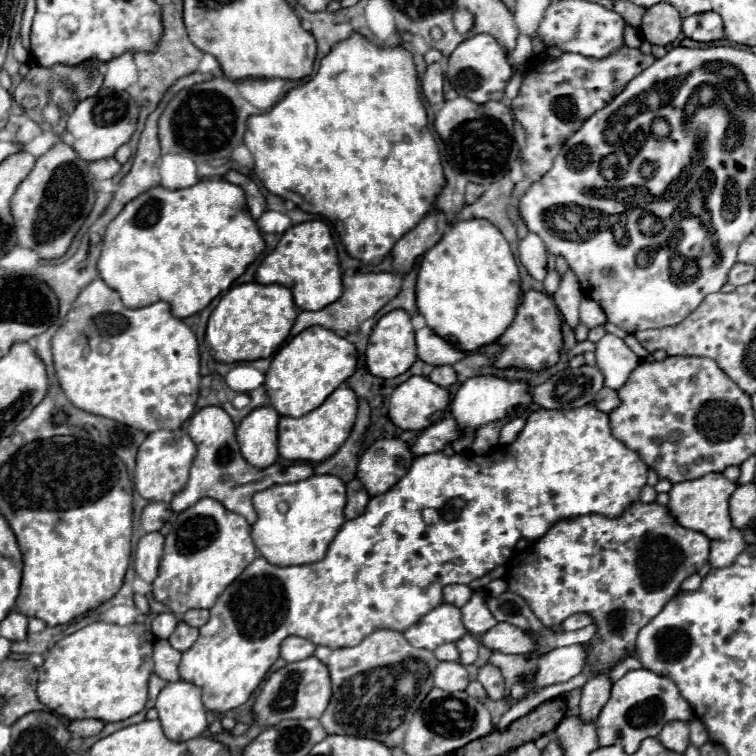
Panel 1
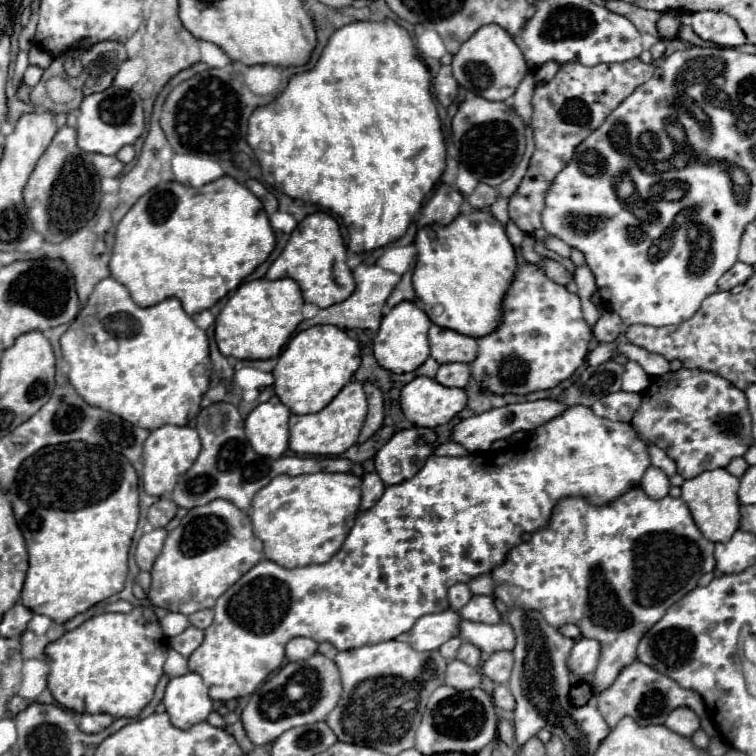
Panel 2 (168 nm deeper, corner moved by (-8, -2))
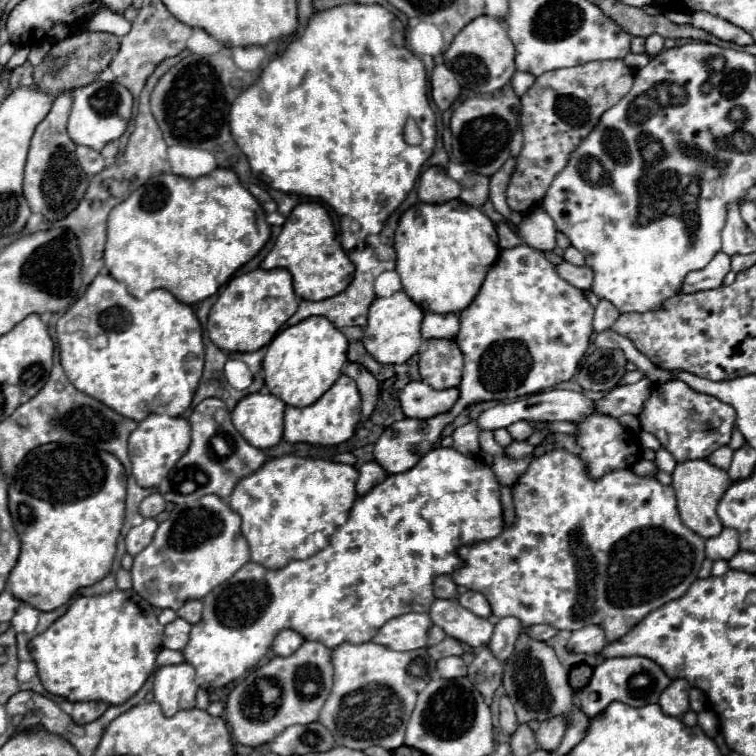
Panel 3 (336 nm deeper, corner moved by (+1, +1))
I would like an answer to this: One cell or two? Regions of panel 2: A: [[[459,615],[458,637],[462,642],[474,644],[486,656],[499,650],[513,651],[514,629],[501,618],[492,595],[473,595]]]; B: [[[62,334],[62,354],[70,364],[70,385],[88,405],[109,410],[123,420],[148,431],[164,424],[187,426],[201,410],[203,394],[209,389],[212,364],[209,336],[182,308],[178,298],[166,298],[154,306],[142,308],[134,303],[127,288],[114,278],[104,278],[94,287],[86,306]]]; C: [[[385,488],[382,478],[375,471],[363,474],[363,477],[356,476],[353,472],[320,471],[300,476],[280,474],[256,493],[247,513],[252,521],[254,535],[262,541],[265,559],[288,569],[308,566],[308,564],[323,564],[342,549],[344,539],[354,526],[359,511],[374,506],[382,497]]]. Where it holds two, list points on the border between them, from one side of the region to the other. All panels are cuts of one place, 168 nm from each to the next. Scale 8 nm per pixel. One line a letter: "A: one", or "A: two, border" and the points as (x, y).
A: two, border (461, 619), (465, 618), (484, 623), (502, 621)
B: one
C: two, border (363, 477), (360, 494), (359, 510)

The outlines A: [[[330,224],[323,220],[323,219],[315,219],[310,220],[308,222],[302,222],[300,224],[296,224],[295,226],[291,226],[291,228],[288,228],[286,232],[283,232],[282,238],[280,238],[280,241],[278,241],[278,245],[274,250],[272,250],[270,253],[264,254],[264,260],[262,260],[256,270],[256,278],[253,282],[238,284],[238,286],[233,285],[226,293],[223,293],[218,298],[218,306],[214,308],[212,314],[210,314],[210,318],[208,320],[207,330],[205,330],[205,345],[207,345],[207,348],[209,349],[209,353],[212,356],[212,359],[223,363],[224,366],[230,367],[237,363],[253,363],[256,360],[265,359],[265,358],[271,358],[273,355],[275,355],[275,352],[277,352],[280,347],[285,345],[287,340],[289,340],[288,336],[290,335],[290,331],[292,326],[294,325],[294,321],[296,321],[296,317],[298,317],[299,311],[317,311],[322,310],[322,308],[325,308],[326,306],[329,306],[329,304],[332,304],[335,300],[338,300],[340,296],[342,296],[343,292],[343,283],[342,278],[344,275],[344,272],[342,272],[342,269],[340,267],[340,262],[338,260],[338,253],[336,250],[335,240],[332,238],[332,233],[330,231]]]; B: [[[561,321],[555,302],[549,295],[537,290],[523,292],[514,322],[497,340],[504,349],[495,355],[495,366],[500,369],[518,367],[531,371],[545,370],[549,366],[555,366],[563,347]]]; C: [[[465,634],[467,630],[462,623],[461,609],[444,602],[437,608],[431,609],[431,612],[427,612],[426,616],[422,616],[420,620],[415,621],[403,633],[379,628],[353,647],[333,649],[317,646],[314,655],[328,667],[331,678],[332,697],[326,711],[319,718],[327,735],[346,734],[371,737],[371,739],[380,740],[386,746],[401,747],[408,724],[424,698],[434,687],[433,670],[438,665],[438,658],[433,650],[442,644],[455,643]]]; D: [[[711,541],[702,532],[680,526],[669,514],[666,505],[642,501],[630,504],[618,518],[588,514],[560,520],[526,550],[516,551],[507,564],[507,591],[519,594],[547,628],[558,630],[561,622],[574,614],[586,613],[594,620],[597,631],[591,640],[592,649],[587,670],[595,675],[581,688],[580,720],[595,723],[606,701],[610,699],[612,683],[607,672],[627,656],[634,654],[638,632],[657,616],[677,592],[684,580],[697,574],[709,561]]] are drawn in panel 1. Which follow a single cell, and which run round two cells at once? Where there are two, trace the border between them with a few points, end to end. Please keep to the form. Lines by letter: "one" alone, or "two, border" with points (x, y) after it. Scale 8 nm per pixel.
A: two, border (255, 281), (265, 284), (280, 283), (285, 285), (291, 292), (294, 303), (300, 309)
B: one
C: two, border (403, 633), (402, 635), (415, 647), (422, 647), (432, 651)
D: one

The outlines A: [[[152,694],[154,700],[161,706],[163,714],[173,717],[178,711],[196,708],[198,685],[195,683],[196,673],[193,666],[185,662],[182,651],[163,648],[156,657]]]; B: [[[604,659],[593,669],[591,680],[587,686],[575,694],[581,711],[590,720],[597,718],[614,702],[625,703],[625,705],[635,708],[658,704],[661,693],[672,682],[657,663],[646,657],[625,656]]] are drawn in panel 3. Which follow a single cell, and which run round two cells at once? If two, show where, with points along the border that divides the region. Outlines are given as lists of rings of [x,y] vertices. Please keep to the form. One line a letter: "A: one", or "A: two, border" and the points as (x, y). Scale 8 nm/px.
A: two, border (184, 662), (158, 666), (156, 668)
B: one

